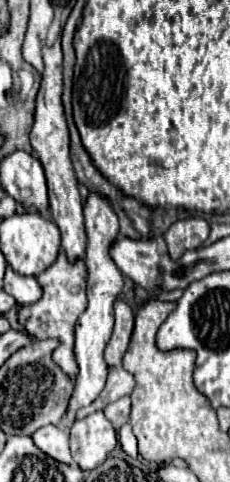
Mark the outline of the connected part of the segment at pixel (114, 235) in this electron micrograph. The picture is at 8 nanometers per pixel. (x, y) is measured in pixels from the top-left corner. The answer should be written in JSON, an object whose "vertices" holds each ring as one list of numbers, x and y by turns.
{"vertices":[[90,193,88,201,84,203,84,219,86,219,86,235,88,235,88,249,86,249,86,293,88,293,88,307,80,315,76,323,76,363,80,367,76,377,76,387,68,405,68,411,62,417,62,425,70,427,74,423,74,415,80,407,90,405,98,393,106,385,106,363,104,363,104,347,110,339,114,327,114,311,112,305,124,287,124,275,116,267,114,259,110,257,110,247,118,239,118,217,114,215,106,197]]}

